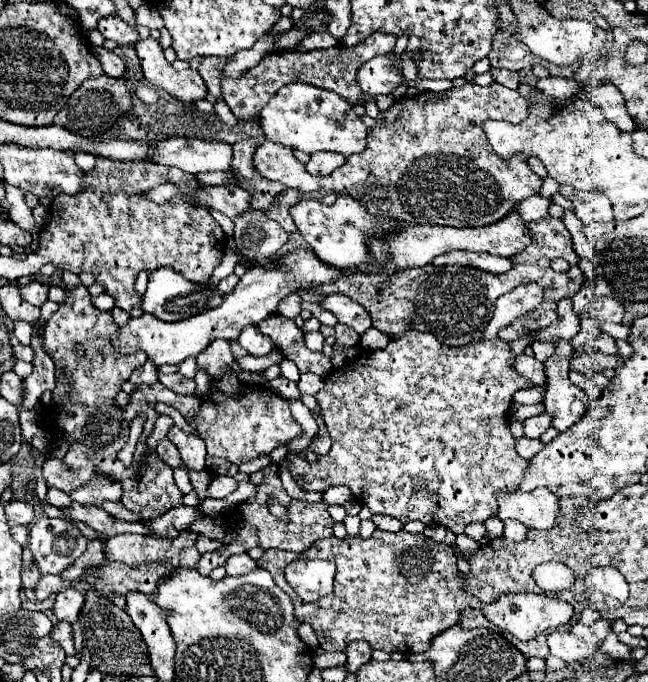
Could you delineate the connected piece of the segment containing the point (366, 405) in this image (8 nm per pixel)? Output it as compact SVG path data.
M527 282L495 302L493 320L487 324L479 342L447 348L433 334L407 332L403 338L391 340L387 348L361 350L345 366L331 370L325 376L325 388L315 398L323 408L323 420L333 446L329 454L313 464L293 454L289 458L293 478L303 478L303 488L317 492L325 492L335 484L347 484L353 496L373 514L387 514L401 522L421 520L427 526L443 524L455 534L463 534L473 522L485 522L497 516L497 494L515 492L527 468L527 460L517 456L515 438L509 432L507 414L511 396L517 390L533 386L517 374L515 354L497 332L517 318L539 310L539 304L543 304L543 286Z

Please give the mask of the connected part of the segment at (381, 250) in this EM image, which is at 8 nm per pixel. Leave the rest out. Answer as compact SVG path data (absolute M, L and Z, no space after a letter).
M519 212L507 214L499 224L489 224L487 228L447 228L447 226L411 226L387 240L371 240L371 254L377 262L391 256L391 268L419 268L429 264L439 254L451 250L467 250L467 252L487 252L495 256L515 256L523 250L523 246L531 244L531 232L527 232L527 224Z

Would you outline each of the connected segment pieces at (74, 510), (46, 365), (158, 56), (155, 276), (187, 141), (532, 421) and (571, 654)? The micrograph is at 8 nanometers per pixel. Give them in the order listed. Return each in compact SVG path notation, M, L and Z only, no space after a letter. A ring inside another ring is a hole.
M73 502L65 514L73 520L79 520L79 522L85 522L87 526L91 526L93 530L105 534L105 536L115 536L115 534L125 534L125 532L131 532L131 534L151 534L151 528L145 528L145 524L141 522L125 522L121 518L115 518L111 516L109 512L105 512L103 508L97 508L97 506L81 506L77 502Z
M47 300L41 306L41 318L33 322L33 336L31 336L31 348L35 352L33 360L33 374L25 378L25 396L23 406L33 410L35 404L41 400L45 392L55 390L55 366L51 356L47 356L47 350L43 348L43 324L53 316L53 312L59 310L59 304Z
M147 38L147 40L139 40L135 44L137 56L141 60L141 68L143 68L143 76L149 80L149 84L153 88L159 88L171 96L175 96L177 100L181 100L183 104L195 104L197 100L205 100L207 96L207 86L201 78L201 74L197 70L175 70L163 54L163 48L159 46L157 40Z
M159 268L159 270L149 274L149 284L147 284L147 290L143 294L141 308L143 308L143 312L157 316L159 320L177 322L177 320L185 320L189 316L195 316L199 312L205 312L209 308L215 308L219 302L221 302L221 294L217 292L217 286L211 286L209 282L195 284L195 282L185 280L173 268Z
M169 138L161 140L155 150L155 158L151 160L181 168L189 174L229 170L233 162L233 144L201 138Z
M547 412L539 414L539 416L533 416L533 418L527 418L523 422L523 432L527 438L539 438L547 428L551 426L551 416Z
M553 632L547 636L549 652L565 662L575 662L587 658L591 652L589 648L571 632Z

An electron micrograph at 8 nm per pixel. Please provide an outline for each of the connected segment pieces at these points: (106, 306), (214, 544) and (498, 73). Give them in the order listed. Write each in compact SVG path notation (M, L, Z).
M105 293L98 296L92 296L91 301L95 307L104 311L110 311L115 306L113 298Z
M199 536L197 540L195 540L195 548L201 552L201 554L205 554L205 552L213 552L213 550L217 550L217 548L221 548L223 544L219 542L219 540L211 540L211 538L207 538L207 536Z
M493 68L491 72L493 72L495 80L497 80L499 84L503 84L503 86L507 86L507 88L517 88L517 86L519 86L519 74L517 74L517 72L497 70L497 68Z

